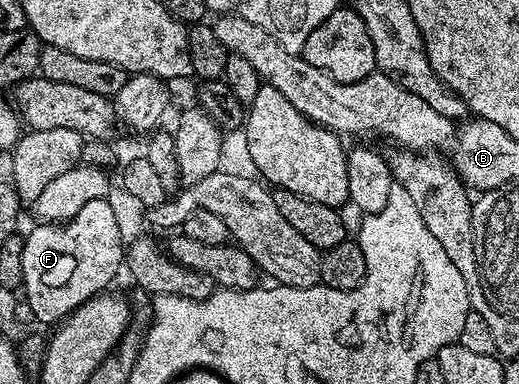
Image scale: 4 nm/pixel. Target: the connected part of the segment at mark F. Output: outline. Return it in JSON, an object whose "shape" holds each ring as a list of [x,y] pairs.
{"shape":[[[108,198],[87,201],[66,223],[42,222],[37,225],[41,227],[25,235],[21,287],[25,291],[24,302],[29,304],[38,324],[60,324],[76,307],[102,294],[117,270],[122,270],[127,247],[121,244],[121,223],[109,202]]]}

